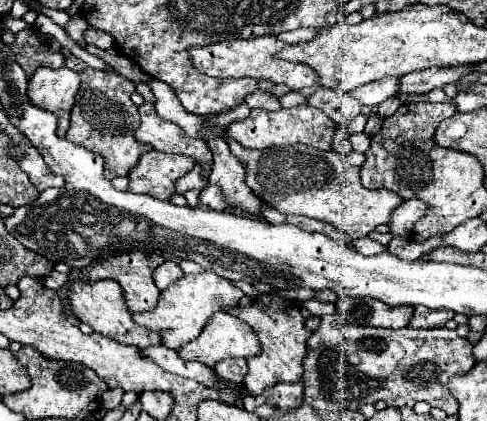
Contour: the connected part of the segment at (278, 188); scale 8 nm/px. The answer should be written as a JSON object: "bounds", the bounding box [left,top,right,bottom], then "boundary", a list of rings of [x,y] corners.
{"bounds":[225,135,403,239],"boundary":[[[227,135],[225,141],[229,141],[231,151],[245,163],[249,189],[267,205],[287,215],[305,215],[331,223],[351,239],[367,237],[377,225],[389,223],[391,211],[403,203],[399,195],[387,189],[365,189],[359,179],[359,167],[351,167],[337,151],[319,151],[301,143],[251,151]]]}

